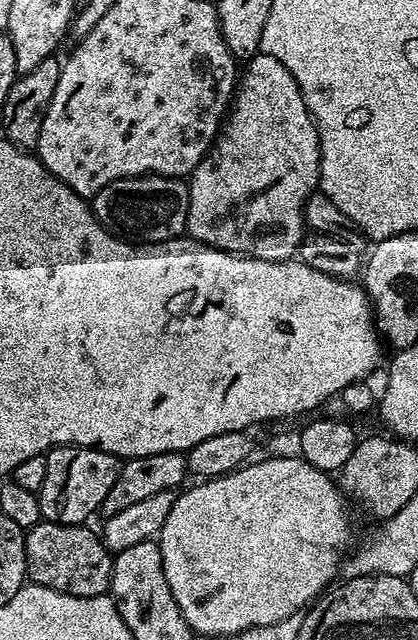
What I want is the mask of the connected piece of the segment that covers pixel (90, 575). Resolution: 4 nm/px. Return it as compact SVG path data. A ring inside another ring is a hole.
M41 521L25 531L25 561L27 578L32 583L77 597L97 597L108 594L111 590L112 552L107 550L102 538L90 531L90 526L74 523L48 523Z

